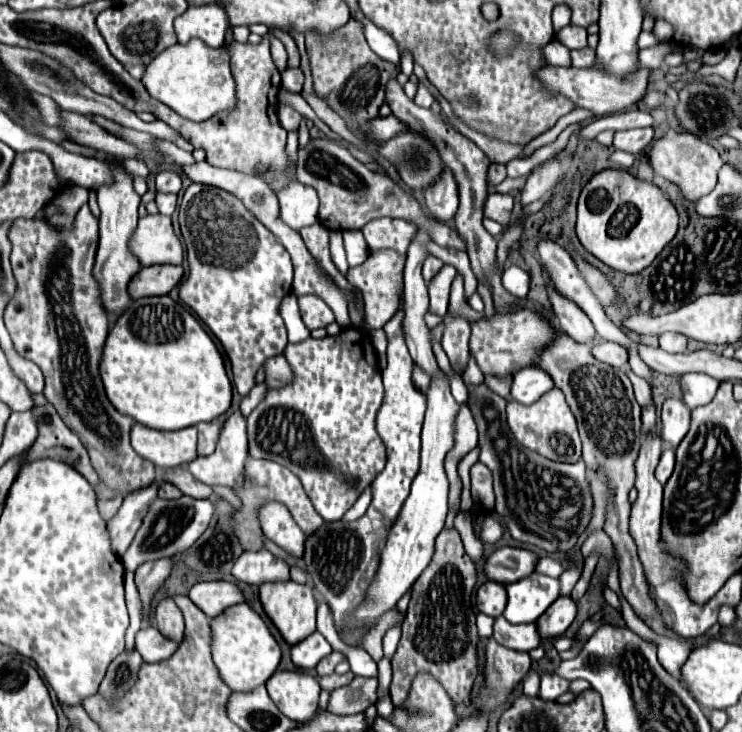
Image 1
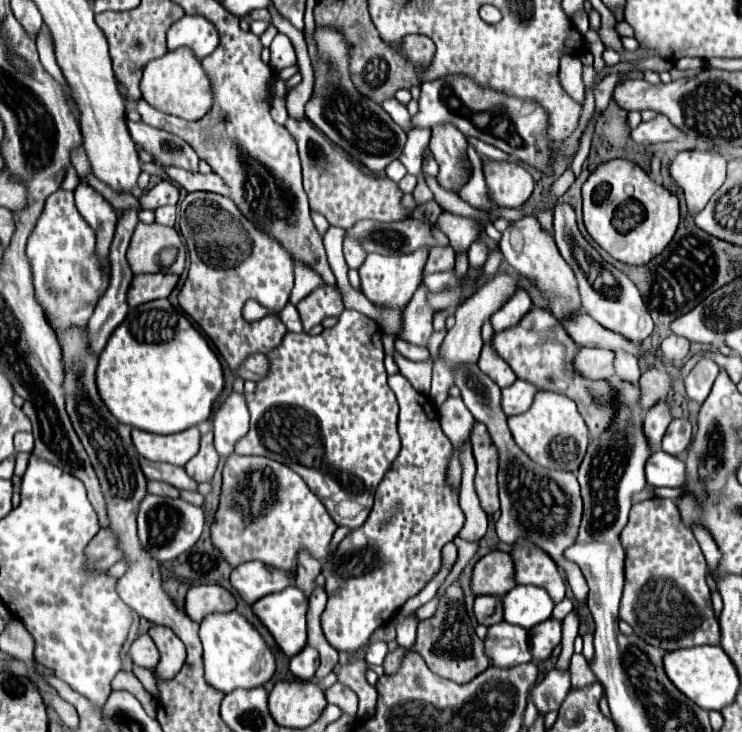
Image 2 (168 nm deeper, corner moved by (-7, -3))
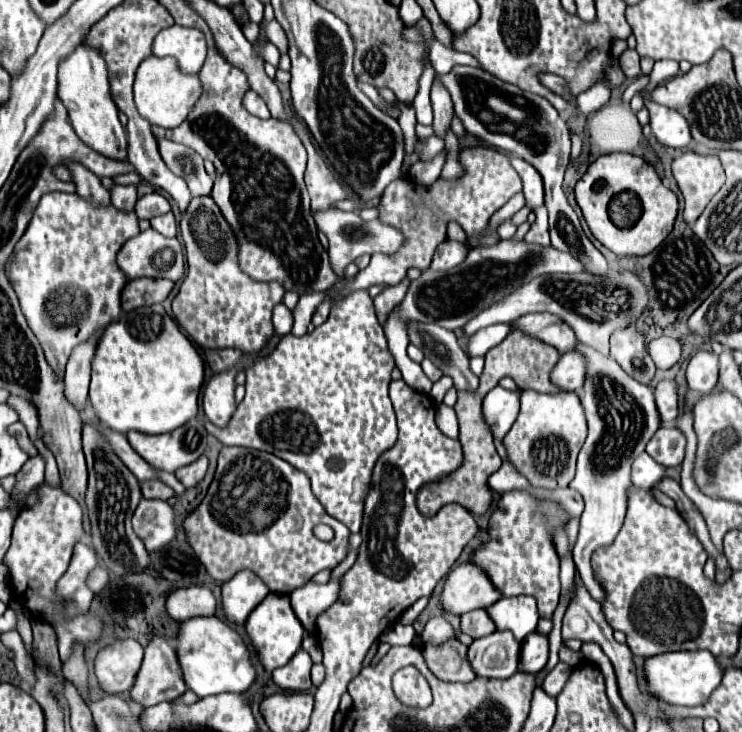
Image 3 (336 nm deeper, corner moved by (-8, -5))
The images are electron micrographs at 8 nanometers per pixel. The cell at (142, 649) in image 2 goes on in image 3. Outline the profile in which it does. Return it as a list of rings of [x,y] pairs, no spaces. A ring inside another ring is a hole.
[[[116,640],[104,646],[94,658],[94,672],[106,694],[128,692],[140,670],[144,648],[132,640]]]

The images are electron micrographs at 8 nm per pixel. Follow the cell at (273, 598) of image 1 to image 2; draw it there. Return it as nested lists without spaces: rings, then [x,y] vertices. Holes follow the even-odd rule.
[[[297,586],[267,594],[253,604],[253,612],[287,656],[295,656],[307,644],[307,610],[309,600]]]

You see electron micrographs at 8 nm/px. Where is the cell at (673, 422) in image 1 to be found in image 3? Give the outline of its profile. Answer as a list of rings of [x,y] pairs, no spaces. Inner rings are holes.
[[[662,426],[654,438],[648,442],[646,452],[660,462],[660,466],[664,468],[672,468],[672,466],[680,466],[684,460],[684,446],[686,446],[686,438],[682,436],[682,432],[678,432],[676,428],[666,428]]]

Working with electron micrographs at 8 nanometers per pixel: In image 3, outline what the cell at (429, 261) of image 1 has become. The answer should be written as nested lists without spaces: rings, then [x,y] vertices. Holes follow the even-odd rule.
[[[446,240],[436,248],[436,254],[432,258],[430,268],[432,270],[450,270],[450,268],[458,266],[466,258],[466,254],[468,254],[468,250],[462,242]]]

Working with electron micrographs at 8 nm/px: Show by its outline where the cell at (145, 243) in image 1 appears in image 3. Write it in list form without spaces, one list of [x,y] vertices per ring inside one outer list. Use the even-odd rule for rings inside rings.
[[[146,230],[140,232],[138,236],[130,238],[118,252],[116,262],[120,266],[120,270],[126,274],[126,278],[142,278],[142,276],[150,276],[150,278],[168,278],[172,282],[180,280],[184,276],[184,254],[182,254],[182,246],[176,238],[166,238],[162,234],[158,234],[156,230]]]

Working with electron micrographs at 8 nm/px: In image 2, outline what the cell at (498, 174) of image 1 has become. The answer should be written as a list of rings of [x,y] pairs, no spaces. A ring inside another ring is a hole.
[[[609,74],[603,78],[603,82],[595,88],[595,100],[597,100],[597,112],[603,112],[611,102],[613,86],[623,78],[625,74]]]

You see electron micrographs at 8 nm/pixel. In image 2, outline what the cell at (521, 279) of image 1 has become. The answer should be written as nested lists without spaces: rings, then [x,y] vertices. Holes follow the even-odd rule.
[[[519,288],[519,290],[515,292],[515,296],[511,296],[511,300],[507,300],[505,306],[499,308],[499,310],[491,316],[490,321],[494,333],[497,334],[514,326],[515,322],[517,322],[523,314],[529,312],[529,308],[531,308],[531,298],[529,298],[527,290]]]

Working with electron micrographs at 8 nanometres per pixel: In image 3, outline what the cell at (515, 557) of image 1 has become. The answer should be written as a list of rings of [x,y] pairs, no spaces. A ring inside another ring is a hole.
[[[458,564],[444,582],[440,608],[448,614],[462,616],[476,608],[488,608],[500,598],[488,576],[474,564]]]

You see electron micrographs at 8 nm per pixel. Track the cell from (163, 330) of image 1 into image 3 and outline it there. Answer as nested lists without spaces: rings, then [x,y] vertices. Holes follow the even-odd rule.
[[[162,304],[136,308],[124,312],[118,322],[112,322],[96,346],[96,358],[92,360],[92,380],[90,380],[90,404],[102,424],[116,432],[144,432],[144,434],[164,434],[172,432],[198,414],[198,394],[204,380],[204,362],[196,346],[180,332],[178,324],[164,312]]]

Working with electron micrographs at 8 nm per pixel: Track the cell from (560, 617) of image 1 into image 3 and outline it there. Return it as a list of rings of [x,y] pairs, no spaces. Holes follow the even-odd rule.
[[[532,632],[520,646],[520,672],[536,674],[548,662],[548,638]]]

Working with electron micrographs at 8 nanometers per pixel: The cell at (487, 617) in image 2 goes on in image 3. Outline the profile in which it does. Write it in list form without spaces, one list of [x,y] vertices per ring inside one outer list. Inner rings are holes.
[[[472,610],[460,618],[460,630],[472,638],[482,638],[492,634],[496,628],[486,610]]]

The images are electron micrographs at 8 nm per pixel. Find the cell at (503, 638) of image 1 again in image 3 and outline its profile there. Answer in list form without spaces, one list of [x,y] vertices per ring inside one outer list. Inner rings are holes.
[[[492,632],[468,646],[468,662],[480,678],[510,678],[518,670],[520,644],[510,632]]]

